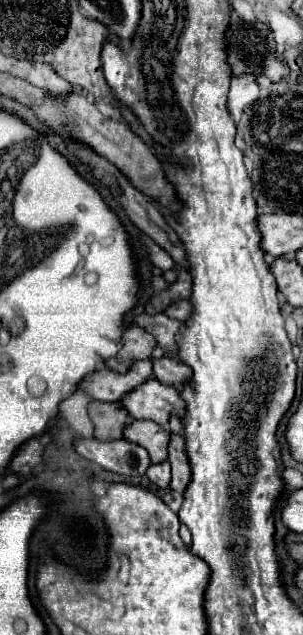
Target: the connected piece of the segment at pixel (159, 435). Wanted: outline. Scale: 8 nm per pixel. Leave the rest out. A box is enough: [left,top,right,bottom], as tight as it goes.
[125,420,171,464]

